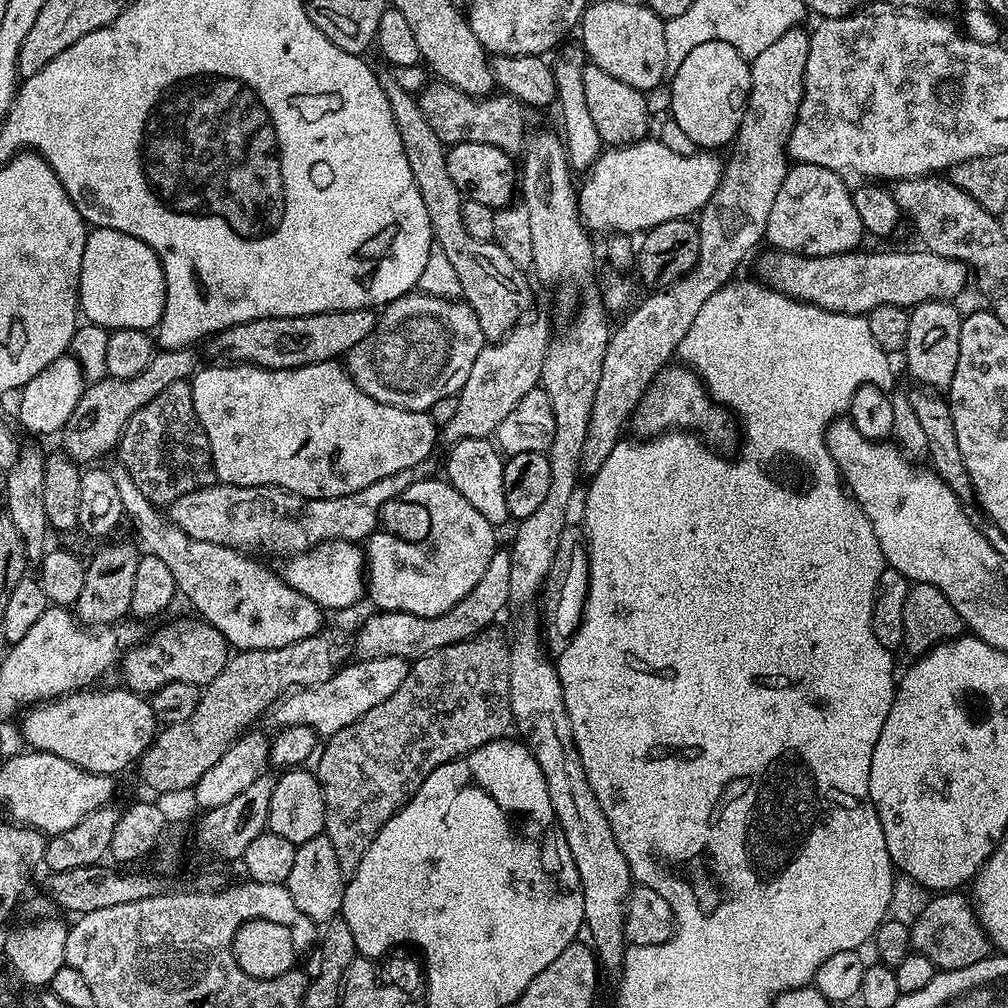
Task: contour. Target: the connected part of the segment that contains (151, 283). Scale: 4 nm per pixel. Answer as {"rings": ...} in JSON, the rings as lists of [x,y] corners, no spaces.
{"rings":[[[92,228],[82,250],[78,308],[87,323],[107,330],[155,329],[164,309],[164,271],[160,260],[144,242],[130,234]]]}

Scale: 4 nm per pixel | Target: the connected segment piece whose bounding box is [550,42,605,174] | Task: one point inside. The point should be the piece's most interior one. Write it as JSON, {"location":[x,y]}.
{"location":[583,145]}

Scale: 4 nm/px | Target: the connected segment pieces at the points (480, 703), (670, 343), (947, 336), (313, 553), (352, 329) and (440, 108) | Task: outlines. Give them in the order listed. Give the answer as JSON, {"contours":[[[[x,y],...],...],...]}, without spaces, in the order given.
{"contours":[[[[479,632],[474,638],[434,650],[409,667],[406,678],[386,702],[374,706],[358,722],[350,722],[319,749],[314,764],[316,781],[320,784],[326,806],[323,835],[330,838],[334,854],[338,854],[338,866],[345,878],[350,878],[362,862],[362,854],[370,842],[380,833],[384,823],[391,818],[426,782],[426,778],[438,766],[462,758],[486,742],[494,742],[509,735],[513,727],[510,706],[510,644],[500,632]]],[[[797,26],[786,30],[782,38],[773,42],[762,54],[751,57],[752,85],[748,95],[748,105],[744,108],[744,117],[736,132],[736,139],[731,145],[732,157],[726,160],[724,175],[720,184],[714,190],[710,202],[698,213],[700,241],[698,242],[698,258],[696,265],[682,278],[678,278],[669,288],[661,288],[648,294],[648,297],[621,322],[611,329],[606,354],[602,358],[602,378],[598,378],[598,394],[594,394],[594,406],[590,414],[590,426],[586,434],[586,442],[580,455],[581,469],[588,474],[594,474],[606,462],[610,450],[622,438],[620,432],[631,421],[633,412],[640,405],[644,391],[652,385],[654,379],[664,367],[676,356],[676,347],[686,338],[686,330],[690,330],[698,310],[706,303],[706,298],[714,294],[733,279],[736,267],[761,247],[764,240],[766,222],[770,218],[770,209],[774,206],[774,197],[782,187],[782,178],[786,178],[790,167],[788,154],[788,139],[794,130],[794,122],[798,118],[798,106],[804,93],[804,71],[806,58],[810,54],[809,33],[803,32],[803,27]]],[[[931,300],[917,304],[909,311],[910,334],[906,334],[906,346],[902,359],[908,363],[908,372],[917,380],[917,385],[928,390],[946,390],[950,382],[954,382],[954,370],[958,370],[958,338],[960,337],[960,322],[962,312],[956,309],[955,303],[946,300]]],[[[324,540],[283,561],[282,579],[298,594],[306,594],[322,610],[352,608],[366,596],[366,556],[361,545],[346,540]]],[[[370,308],[306,314],[290,318],[258,318],[254,322],[242,322],[233,328],[216,333],[207,341],[211,359],[216,362],[253,364],[270,370],[290,370],[302,366],[314,366],[318,362],[347,357],[348,351],[376,325],[377,313]]],[[[432,82],[419,93],[418,99],[422,114],[426,114],[426,122],[430,122],[434,134],[438,134],[438,138],[446,146],[478,142],[486,146],[498,146],[498,150],[516,154],[523,149],[530,132],[529,109],[514,96],[489,94],[477,98],[470,94],[462,94],[462,90],[449,84]]]]}

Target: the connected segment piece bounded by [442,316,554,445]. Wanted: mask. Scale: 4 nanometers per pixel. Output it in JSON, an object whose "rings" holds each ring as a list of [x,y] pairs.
{"rings":[[[536,316],[533,320],[521,319],[519,324],[506,333],[501,340],[485,343],[478,358],[474,358],[474,366],[470,366],[470,378],[462,386],[456,396],[458,411],[450,422],[442,426],[442,436],[448,439],[449,445],[457,444],[466,438],[488,438],[496,428],[534,390],[540,383],[542,362],[548,353],[548,342],[553,339],[553,329],[548,329],[548,320],[544,316]]]}

